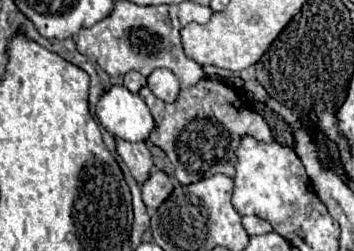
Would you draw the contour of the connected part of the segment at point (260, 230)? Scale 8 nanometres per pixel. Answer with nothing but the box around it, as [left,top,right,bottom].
[243,217,271,235]

